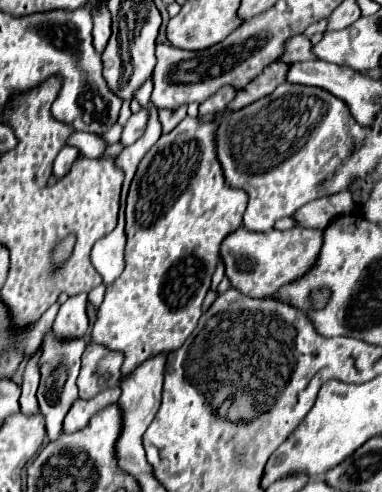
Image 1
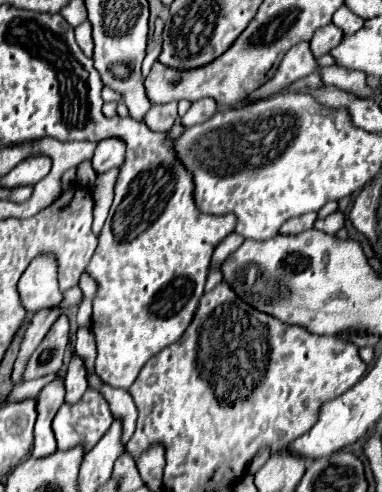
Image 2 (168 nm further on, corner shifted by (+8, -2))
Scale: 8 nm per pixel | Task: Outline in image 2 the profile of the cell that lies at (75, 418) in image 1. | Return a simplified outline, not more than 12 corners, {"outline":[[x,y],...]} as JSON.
{"outline":[[92,388],[54,418],[58,450],[90,452],[112,424]]}

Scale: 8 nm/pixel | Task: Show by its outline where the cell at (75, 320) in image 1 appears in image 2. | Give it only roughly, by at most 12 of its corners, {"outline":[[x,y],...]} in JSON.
{"outline":[[62,314],[28,358],[20,382],[58,372],[68,344]]}

